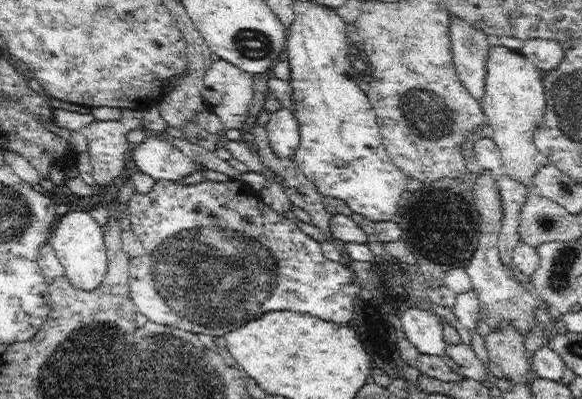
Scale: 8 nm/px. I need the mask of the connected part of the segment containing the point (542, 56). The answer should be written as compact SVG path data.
M544 38L524 40L524 45L519 52L530 59L542 72L554 69L565 54L562 43Z

